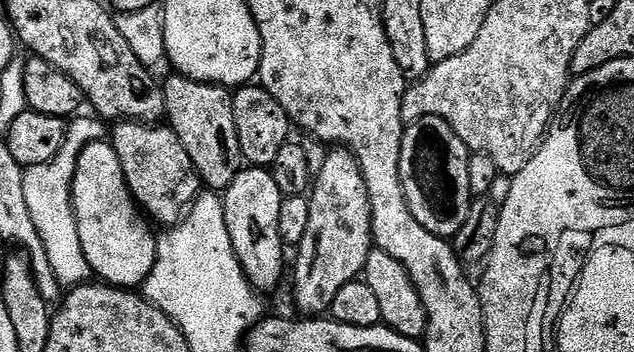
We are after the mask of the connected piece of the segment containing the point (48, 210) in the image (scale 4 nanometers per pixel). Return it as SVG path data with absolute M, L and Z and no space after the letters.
M75 116L66 126L64 143L60 151L48 163L29 165L24 170L24 196L28 203L28 211L32 214L32 223L36 223L36 231L40 231L40 239L44 239L44 251L48 251L48 263L52 263L52 271L56 271L56 279L64 287L84 285L91 280L92 270L86 262L83 243L80 242L79 225L74 213L72 199L72 183L74 182L76 163L80 159L80 151L88 143L105 138L105 124L95 116Z

